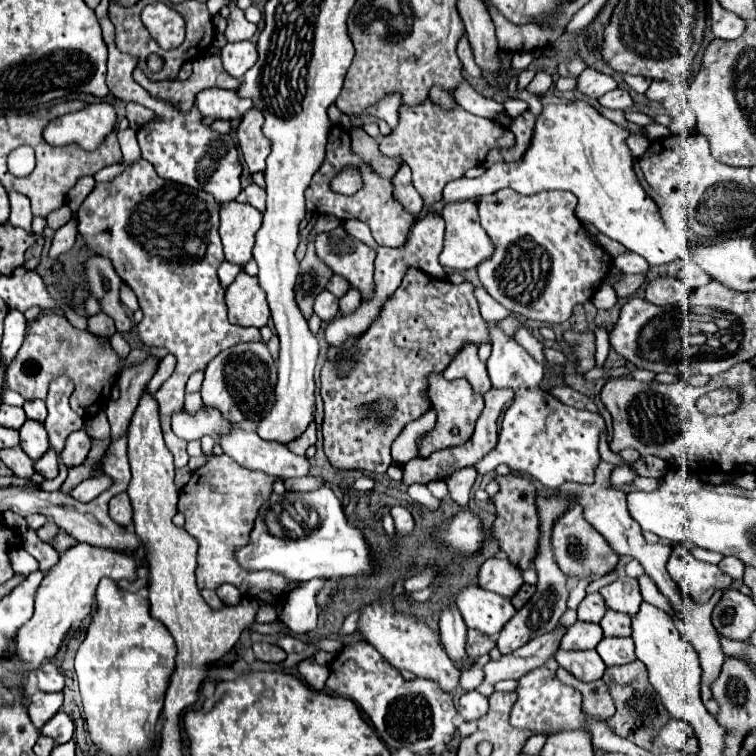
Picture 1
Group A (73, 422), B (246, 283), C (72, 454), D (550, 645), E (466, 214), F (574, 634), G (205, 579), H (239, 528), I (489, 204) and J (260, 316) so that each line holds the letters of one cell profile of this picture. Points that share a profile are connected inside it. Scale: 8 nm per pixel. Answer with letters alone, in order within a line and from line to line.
A
B J
C
D
E
F
G H
I

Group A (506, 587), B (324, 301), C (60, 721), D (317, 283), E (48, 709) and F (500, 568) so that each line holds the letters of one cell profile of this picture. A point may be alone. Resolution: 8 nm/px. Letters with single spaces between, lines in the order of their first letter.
A F
B
C
D
E

